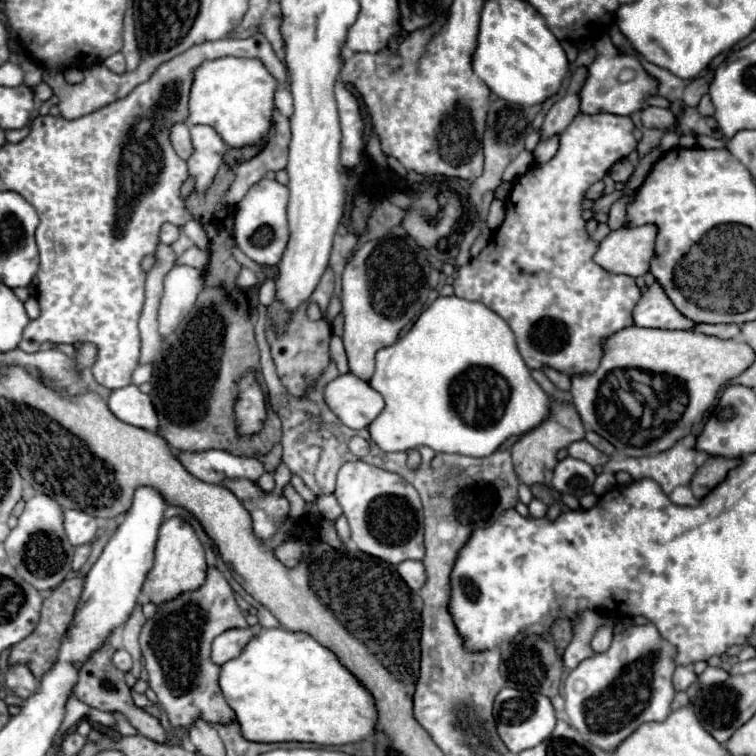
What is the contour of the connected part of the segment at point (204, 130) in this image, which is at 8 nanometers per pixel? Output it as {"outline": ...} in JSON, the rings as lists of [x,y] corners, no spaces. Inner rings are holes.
{"outline":[[[191,126],[191,140],[195,146],[193,156],[187,160],[191,176],[195,176],[195,190],[203,192],[209,188],[217,168],[223,162],[223,154],[229,146],[221,140],[215,128],[209,126]]]}

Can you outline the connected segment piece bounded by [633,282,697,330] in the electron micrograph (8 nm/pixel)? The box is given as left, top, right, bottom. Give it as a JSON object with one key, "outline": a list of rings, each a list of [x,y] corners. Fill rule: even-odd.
{"outline":[[[653,282],[653,284],[645,290],[643,298],[641,298],[639,304],[635,306],[633,320],[635,320],[635,326],[643,326],[643,328],[665,328],[665,330],[691,330],[693,324],[697,324],[697,322],[685,318],[685,316],[673,306],[673,302],[669,300],[669,296],[665,294],[665,290],[661,288],[659,282]]]}

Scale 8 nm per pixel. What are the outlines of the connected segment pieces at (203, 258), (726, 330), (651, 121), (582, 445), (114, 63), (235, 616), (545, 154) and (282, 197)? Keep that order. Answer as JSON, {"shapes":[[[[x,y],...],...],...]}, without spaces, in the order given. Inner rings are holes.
{"shapes":[[[[193,246],[183,256],[177,258],[177,264],[187,264],[187,266],[195,266],[195,268],[203,270],[207,266],[207,258],[209,258],[207,250],[199,250],[197,246]]],[[[697,324],[695,332],[703,332],[717,338],[739,338],[741,324]]],[[[655,106],[643,108],[641,110],[641,120],[643,120],[643,126],[647,126],[647,128],[675,130],[675,126],[677,126],[677,116],[671,110],[655,108]]],[[[577,440],[567,450],[569,450],[569,456],[579,458],[579,460],[585,460],[591,466],[603,466],[611,458],[609,454],[603,454],[595,446],[591,446],[587,440]],[[601,456],[603,456],[603,462],[601,462]]],[[[117,52],[117,54],[109,56],[103,64],[105,64],[109,70],[117,72],[117,74],[123,74],[123,72],[125,72],[125,56],[123,56],[121,52]]],[[[217,568],[207,572],[207,580],[199,590],[159,604],[155,618],[145,622],[141,652],[149,672],[149,688],[157,694],[159,706],[167,712],[171,726],[187,728],[197,720],[209,724],[235,722],[235,712],[221,696],[217,684],[221,666],[211,662],[211,642],[225,630],[245,626],[245,612],[239,608],[231,584]]],[[[549,136],[549,138],[543,138],[543,140],[537,144],[537,148],[533,150],[535,160],[537,160],[539,164],[543,164],[543,162],[551,160],[551,158],[555,156],[555,152],[557,152],[557,146],[559,146],[559,136]]],[[[263,178],[259,180],[249,192],[243,196],[243,200],[237,204],[235,210],[235,226],[233,226],[233,238],[237,246],[247,254],[251,260],[255,260],[261,266],[275,266],[289,240],[289,226],[287,226],[287,198],[289,190],[287,186],[279,184],[277,180]]]]}

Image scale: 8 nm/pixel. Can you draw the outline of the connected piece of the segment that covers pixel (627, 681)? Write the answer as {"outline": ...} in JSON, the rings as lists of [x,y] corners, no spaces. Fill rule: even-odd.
{"outline":[[[653,622],[633,624],[613,634],[609,650],[583,660],[565,680],[565,712],[571,726],[595,748],[613,752],[641,724],[665,720],[675,696],[671,676],[677,662],[673,656],[677,656],[677,648],[657,632]]]}

